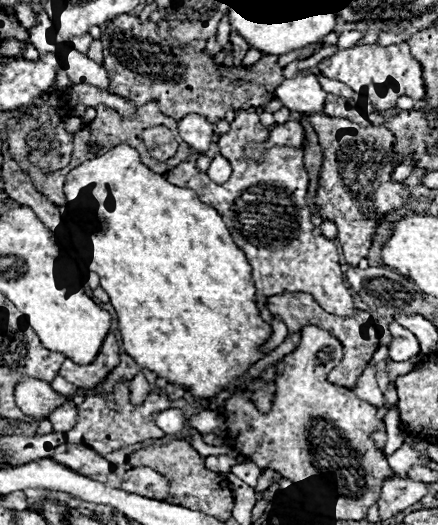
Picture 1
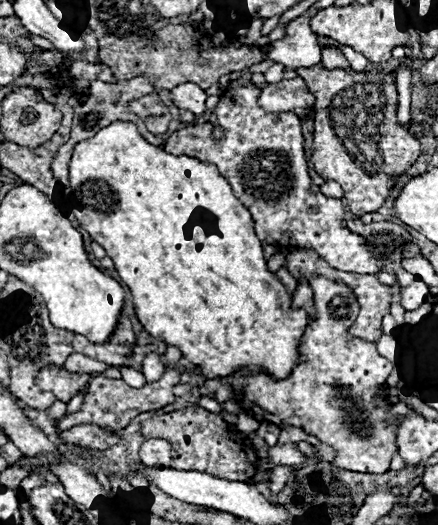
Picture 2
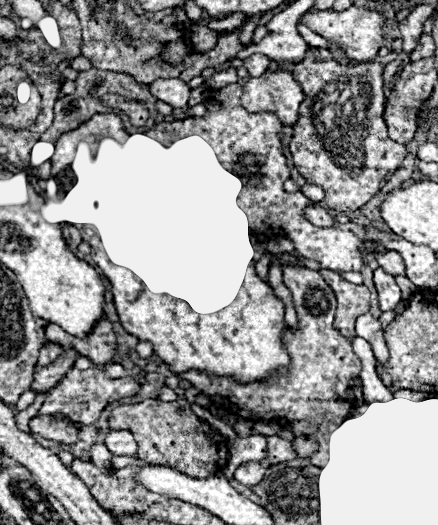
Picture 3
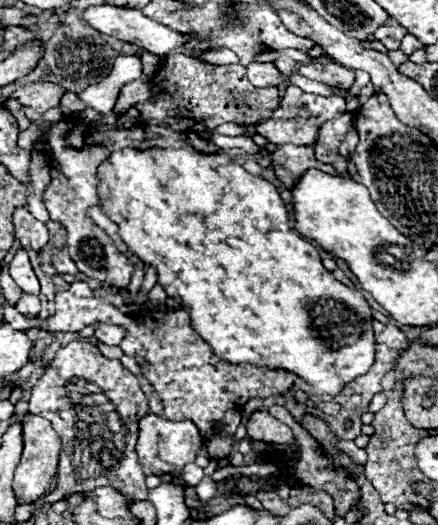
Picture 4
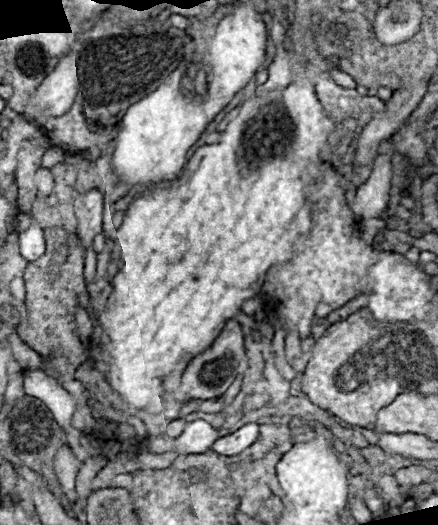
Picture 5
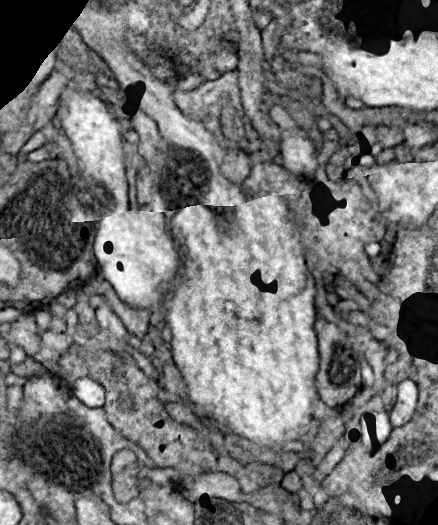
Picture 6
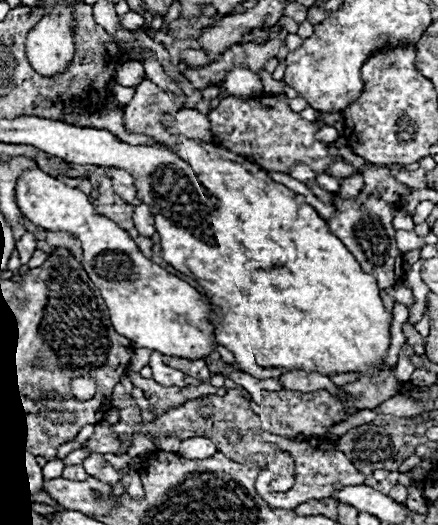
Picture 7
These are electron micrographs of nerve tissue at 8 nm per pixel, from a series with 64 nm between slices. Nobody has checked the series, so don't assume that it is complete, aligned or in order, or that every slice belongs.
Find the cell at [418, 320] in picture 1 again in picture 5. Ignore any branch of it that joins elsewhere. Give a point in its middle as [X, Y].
[278, 434]

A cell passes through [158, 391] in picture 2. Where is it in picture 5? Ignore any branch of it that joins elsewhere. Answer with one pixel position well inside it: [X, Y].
[81, 214]

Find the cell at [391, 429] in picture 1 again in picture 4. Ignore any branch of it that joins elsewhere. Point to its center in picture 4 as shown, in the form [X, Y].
[31, 234]

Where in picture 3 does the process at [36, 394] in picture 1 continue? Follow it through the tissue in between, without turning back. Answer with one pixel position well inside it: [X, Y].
[46, 378]

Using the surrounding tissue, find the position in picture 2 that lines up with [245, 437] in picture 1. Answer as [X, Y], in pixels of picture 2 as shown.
[263, 398]

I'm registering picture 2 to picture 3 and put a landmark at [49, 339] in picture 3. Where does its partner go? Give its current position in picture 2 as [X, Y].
[76, 352]

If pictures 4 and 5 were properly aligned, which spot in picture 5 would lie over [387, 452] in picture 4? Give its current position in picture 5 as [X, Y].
[394, 68]

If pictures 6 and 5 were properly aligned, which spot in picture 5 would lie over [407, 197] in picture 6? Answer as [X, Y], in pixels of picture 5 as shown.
[384, 295]

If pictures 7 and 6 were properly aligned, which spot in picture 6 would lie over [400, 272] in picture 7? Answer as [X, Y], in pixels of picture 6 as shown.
[347, 400]

